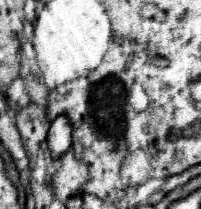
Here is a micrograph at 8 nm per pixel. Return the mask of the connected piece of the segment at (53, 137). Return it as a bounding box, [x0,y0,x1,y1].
[47,116,71,156]

